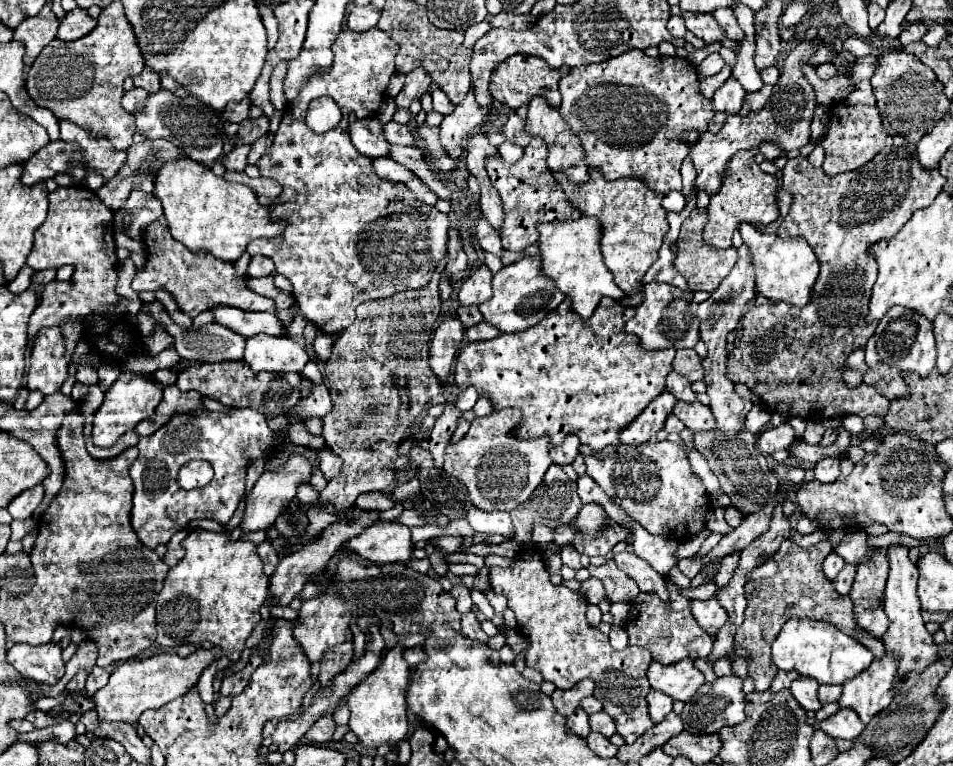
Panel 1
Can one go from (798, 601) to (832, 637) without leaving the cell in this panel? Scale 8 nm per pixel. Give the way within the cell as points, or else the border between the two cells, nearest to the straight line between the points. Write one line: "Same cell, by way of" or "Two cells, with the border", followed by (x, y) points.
Two cells, with the border (779, 670), (772, 661), (772, 646), (783, 625), (791, 619), (807, 618), (813, 621), (832, 623), (843, 633), (854, 636)

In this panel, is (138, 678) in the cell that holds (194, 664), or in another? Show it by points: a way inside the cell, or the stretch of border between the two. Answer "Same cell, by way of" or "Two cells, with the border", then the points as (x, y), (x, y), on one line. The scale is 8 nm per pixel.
Same cell, by way of (138, 679)

